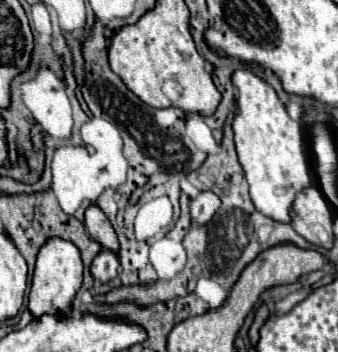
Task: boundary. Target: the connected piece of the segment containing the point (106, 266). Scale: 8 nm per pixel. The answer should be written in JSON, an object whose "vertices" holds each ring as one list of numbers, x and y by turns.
{"vertices":[[100,249,90,267,94,279,102,283,116,277,116,269,118,269,118,253,112,249]]}

